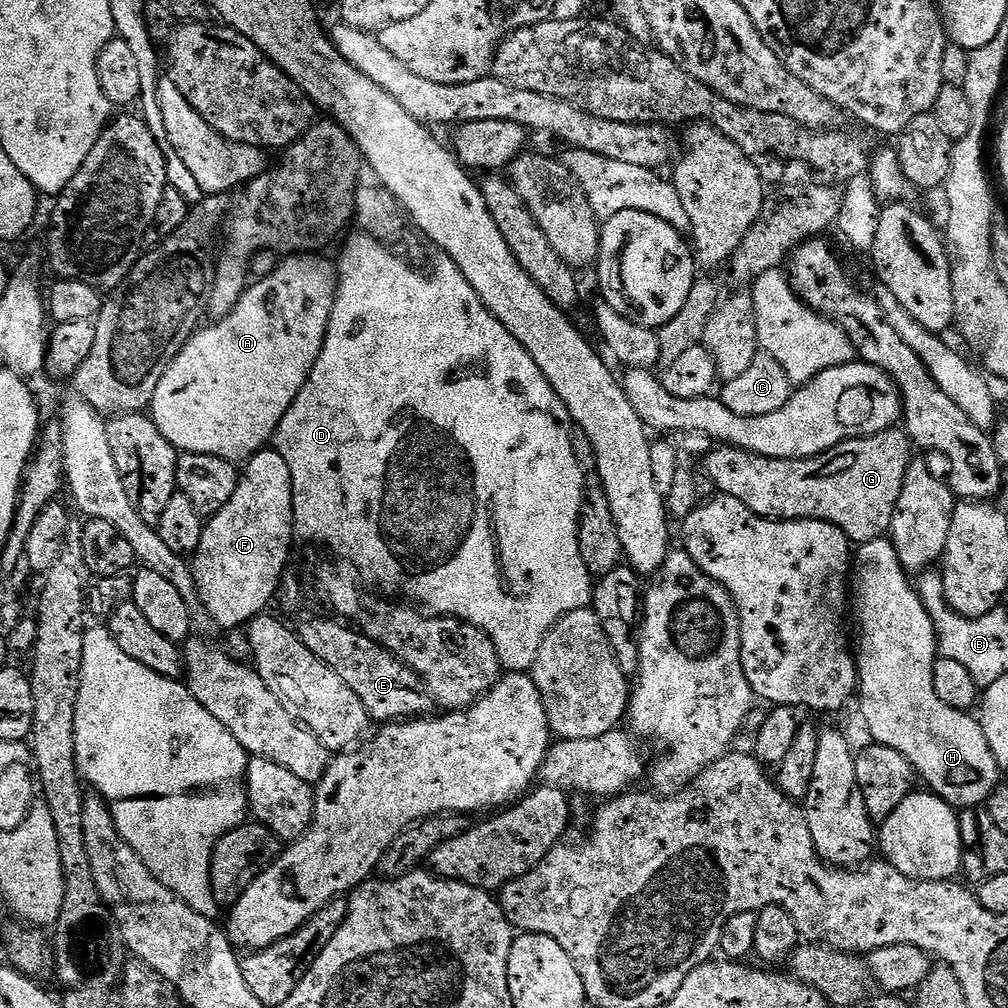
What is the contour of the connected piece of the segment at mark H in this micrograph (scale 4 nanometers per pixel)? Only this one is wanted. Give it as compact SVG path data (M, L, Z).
M869 538L859 545L854 552L854 596L864 600L860 604L860 657L856 660L856 668L860 671L860 712L864 715L864 724L868 727L871 739L882 746L890 746L890 750L898 750L912 765L915 775L925 780L927 787L937 796L951 804L957 810L974 808L983 805L988 795L1001 783L1002 769L994 756L994 750L990 748L990 742L986 738L984 728L979 719L971 711L963 712L954 706L948 706L942 698L938 698L938 690L934 690L934 666L938 659L938 645L936 643L936 631L932 625L930 614L922 602L919 591L910 581L909 573L905 572L898 556L896 545L888 538Z

